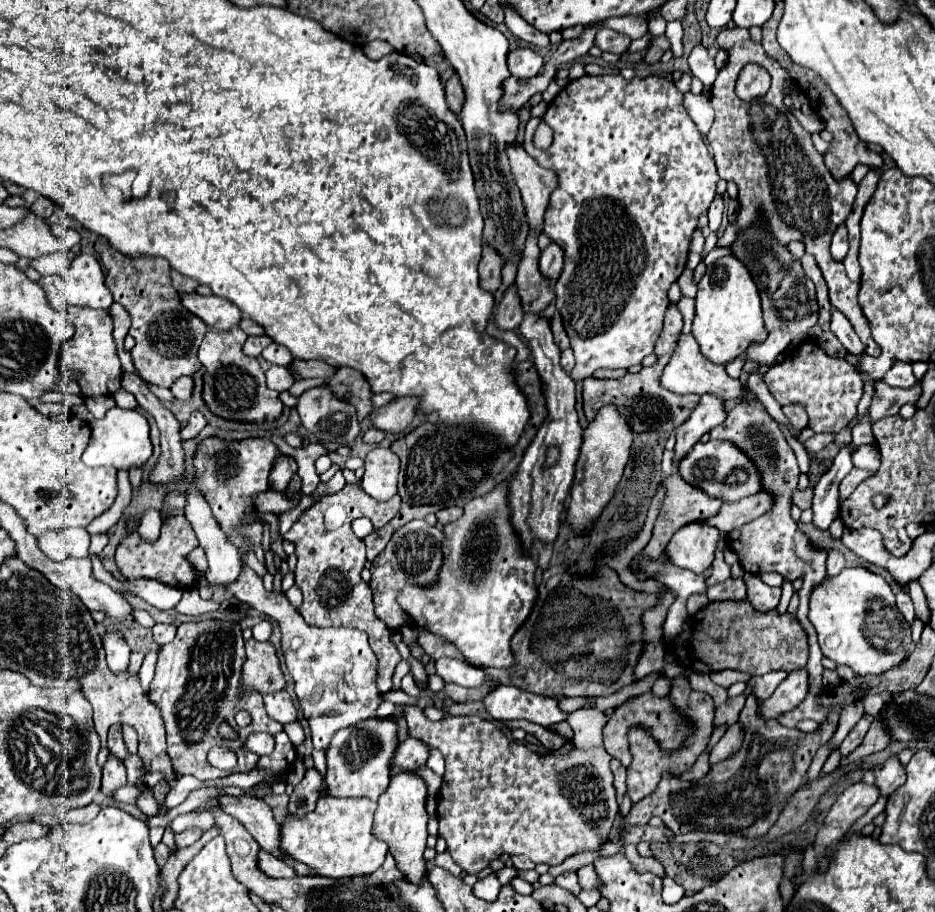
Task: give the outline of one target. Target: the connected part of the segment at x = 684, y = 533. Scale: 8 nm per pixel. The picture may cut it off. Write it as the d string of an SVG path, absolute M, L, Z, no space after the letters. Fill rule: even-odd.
M692 522L672 536L666 548L666 556L680 568L704 574L712 566L716 544L722 538L724 534L716 532L716 528L708 526L706 522Z

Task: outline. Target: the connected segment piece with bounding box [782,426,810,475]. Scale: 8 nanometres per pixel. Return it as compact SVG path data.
M782 426L782 432L786 434L788 444L790 444L790 447L794 450L801 473L808 475L810 459L808 458L808 453L803 444L792 438L791 434L788 432L787 428L784 428L784 426Z

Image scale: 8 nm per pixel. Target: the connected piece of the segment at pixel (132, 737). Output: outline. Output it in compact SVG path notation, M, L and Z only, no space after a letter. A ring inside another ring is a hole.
M124 724L124 726L122 726L122 734L124 734L124 742L126 742L126 746L128 746L128 752L130 752L130 754L136 754L136 750L138 750L138 736L136 736L136 732L132 730L132 726Z

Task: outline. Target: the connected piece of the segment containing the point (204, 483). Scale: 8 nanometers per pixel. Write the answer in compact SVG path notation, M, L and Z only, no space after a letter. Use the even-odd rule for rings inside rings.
M206 438L196 452L194 482L204 492L204 498L212 504L212 512L220 528L228 532L228 538L232 538L232 544L236 544L240 552L246 550L248 542L262 540L262 522L242 526L242 518L256 514L256 510L250 506L250 500L254 494L268 488L268 474L278 454L280 450L276 448L276 444L266 438L250 438L244 442L224 442L218 438Z

